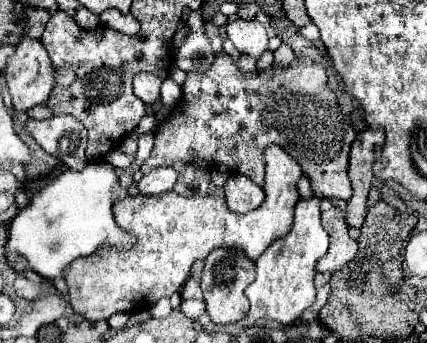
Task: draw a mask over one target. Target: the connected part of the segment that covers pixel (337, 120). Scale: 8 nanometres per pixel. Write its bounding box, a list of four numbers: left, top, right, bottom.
[141,51,355,201]

